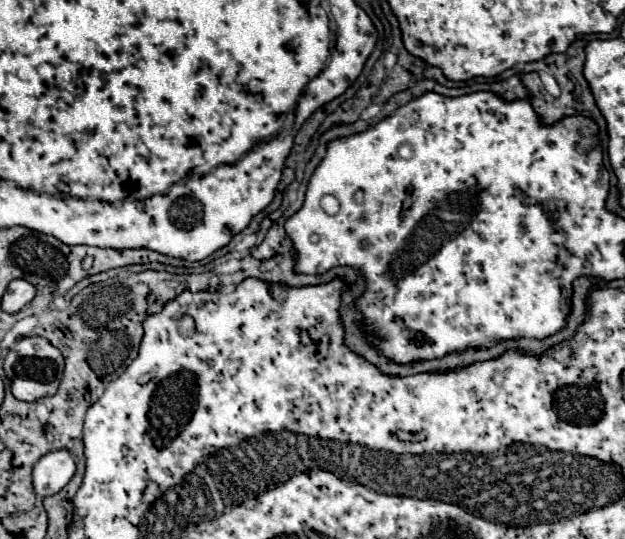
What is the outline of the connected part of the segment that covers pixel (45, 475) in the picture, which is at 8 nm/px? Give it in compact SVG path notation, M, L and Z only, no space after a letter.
M58 449L58 451L46 453L34 465L34 491L40 497L54 495L68 485L74 471L76 471L76 465L70 451Z

